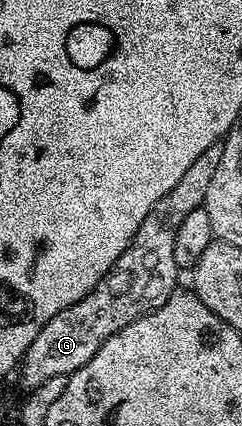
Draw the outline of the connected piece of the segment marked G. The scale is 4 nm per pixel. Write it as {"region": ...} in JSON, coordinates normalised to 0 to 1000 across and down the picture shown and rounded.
{"region":[[[913,336],[843,352],[843,362],[777,390],[760,418],[744,418],[744,427],[727,427],[727,437],[711,437],[711,446],[694,446],[694,455],[678,455],[628,493],[612,493],[612,512],[579,521],[579,540],[562,540],[529,587],[496,596],[463,634],[446,634],[446,643],[430,643],[409,667],[347,690],[331,709],[298,709],[281,728],[248,728],[248,737],[231,737],[231,746],[202,751],[182,775],[132,793],[132,812],[116,812],[83,847],[99,913],[149,911],[198,897],[198,887],[289,885],[388,838],[397,822],[413,822],[463,784],[694,709],[702,692],[740,674],[744,631],[727,606],[711,606],[727,540],[744,540],[760,509],[789,493],[847,481],[860,437],[893,408],[893,390],[909,390],[913,359]]]}

